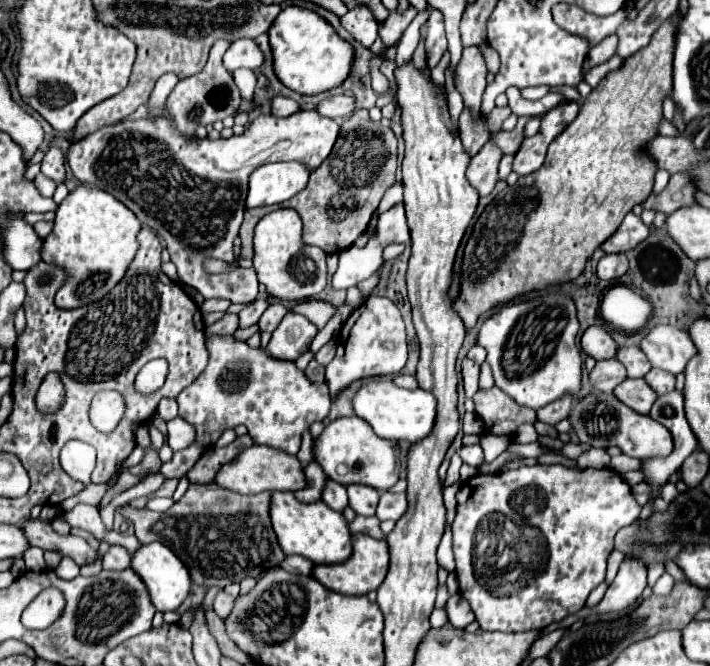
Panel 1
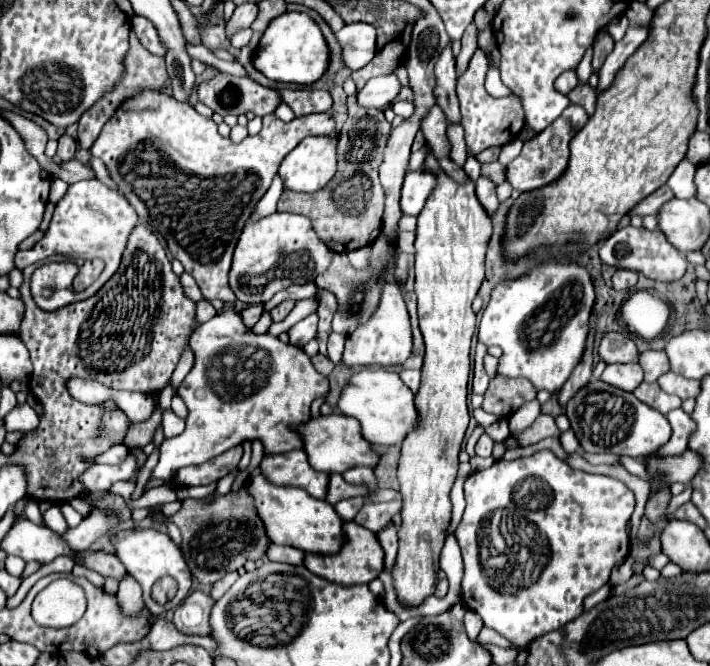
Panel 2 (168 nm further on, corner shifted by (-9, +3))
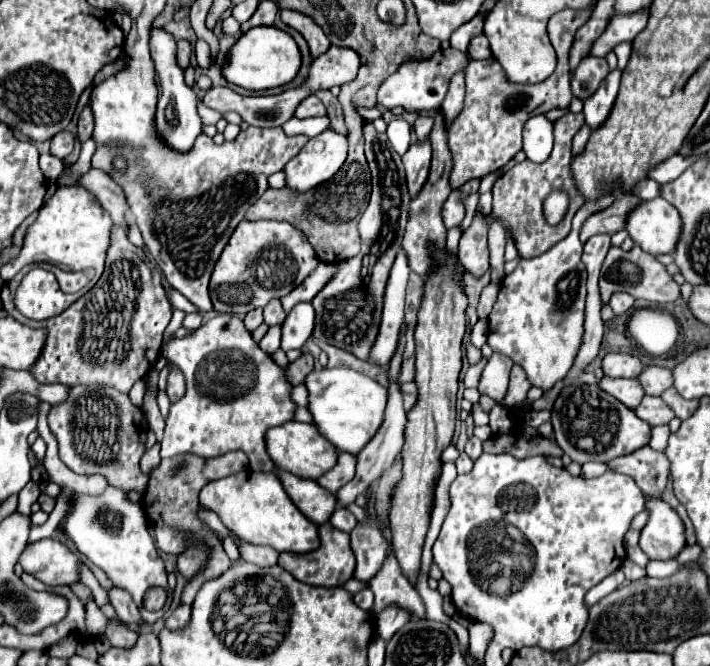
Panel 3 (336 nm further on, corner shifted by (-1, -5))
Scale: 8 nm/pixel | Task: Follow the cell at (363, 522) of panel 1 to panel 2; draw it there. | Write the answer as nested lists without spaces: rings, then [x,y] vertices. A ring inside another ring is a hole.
[[[393,523],[379,533],[379,543],[385,551],[385,571],[391,571],[397,557],[397,527]]]

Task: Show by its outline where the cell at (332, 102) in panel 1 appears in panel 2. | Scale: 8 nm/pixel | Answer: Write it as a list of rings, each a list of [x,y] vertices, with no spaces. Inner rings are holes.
[[[389,73],[389,75],[373,77],[357,93],[357,99],[359,99],[359,105],[363,105],[363,107],[385,107],[395,101],[399,91],[401,91],[401,83],[399,83],[397,75]]]

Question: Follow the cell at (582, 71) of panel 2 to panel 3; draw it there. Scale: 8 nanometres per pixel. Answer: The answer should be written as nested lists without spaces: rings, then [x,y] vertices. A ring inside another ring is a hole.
[[[643,7],[641,11],[635,11],[635,13],[627,13],[627,15],[615,13],[611,17],[611,23],[609,23],[607,31],[591,43],[591,49],[589,49],[587,55],[605,57],[609,53],[609,49],[613,49],[617,43],[633,41],[637,37],[637,33],[641,33],[645,29],[647,19],[649,19],[649,9],[647,7]]]

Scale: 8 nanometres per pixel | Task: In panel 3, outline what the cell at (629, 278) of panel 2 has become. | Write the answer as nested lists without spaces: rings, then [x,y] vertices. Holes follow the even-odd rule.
[[[625,291],[611,295],[611,301],[609,301],[609,305],[611,305],[611,309],[613,309],[615,315],[621,315],[621,313],[625,313],[627,309],[631,309],[633,303],[635,303],[635,299],[633,299],[631,295],[627,295]]]

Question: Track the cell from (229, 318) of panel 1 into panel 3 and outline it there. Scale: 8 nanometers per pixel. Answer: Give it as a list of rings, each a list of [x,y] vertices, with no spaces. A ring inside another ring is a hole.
[[[253,309],[245,315],[245,327],[247,331],[255,331],[259,325],[263,323],[263,311],[261,309]]]

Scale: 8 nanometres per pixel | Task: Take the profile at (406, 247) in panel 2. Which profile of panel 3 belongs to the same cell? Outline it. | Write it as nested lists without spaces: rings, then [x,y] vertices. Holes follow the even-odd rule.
[[[419,111],[419,115],[425,115],[425,117],[433,117],[435,125],[431,129],[431,135],[429,135],[429,141],[431,141],[431,147],[433,147],[433,159],[431,159],[431,171],[429,171],[429,179],[425,183],[425,187],[421,189],[421,193],[411,201],[411,219],[407,223],[407,229],[405,229],[405,237],[403,237],[403,245],[401,249],[407,251],[407,259],[409,259],[409,265],[411,265],[411,271],[419,273],[421,277],[427,275],[427,271],[431,269],[431,255],[427,251],[427,243],[429,239],[435,243],[439,243],[439,247],[445,245],[445,235],[447,235],[447,229],[441,221],[441,205],[443,201],[449,197],[451,193],[451,185],[449,185],[449,175],[451,175],[451,149],[447,147],[447,127],[443,127],[443,113],[441,111]]]

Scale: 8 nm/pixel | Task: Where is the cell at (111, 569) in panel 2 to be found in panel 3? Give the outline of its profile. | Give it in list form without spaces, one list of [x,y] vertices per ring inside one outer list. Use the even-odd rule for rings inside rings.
[[[111,587],[111,589],[107,589],[107,593],[109,593],[109,603],[115,607],[121,621],[143,623],[143,619],[139,615],[139,607],[133,603],[133,599],[127,591],[123,591],[119,587]]]

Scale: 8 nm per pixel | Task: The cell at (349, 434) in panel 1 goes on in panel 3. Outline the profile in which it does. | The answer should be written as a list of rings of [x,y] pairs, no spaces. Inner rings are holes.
[[[289,421],[279,427],[271,427],[265,435],[267,441],[267,453],[275,461],[277,469],[291,471],[297,477],[303,479],[319,479],[319,475],[327,473],[331,467],[335,467],[339,453],[323,435],[319,435],[319,429],[311,423],[299,423],[299,421]]]

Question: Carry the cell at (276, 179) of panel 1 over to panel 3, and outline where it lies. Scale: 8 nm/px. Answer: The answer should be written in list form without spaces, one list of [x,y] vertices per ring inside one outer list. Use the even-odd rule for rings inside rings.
[[[331,129],[309,139],[309,143],[285,165],[287,187],[295,193],[309,191],[331,179],[347,157],[347,139]]]

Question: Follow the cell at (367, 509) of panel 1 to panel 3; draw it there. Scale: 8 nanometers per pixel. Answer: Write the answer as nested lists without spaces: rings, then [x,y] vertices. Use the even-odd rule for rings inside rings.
[[[341,453],[337,465],[335,465],[331,471],[327,471],[325,475],[321,475],[321,477],[317,479],[317,483],[319,483],[321,487],[325,487],[327,491],[335,493],[335,491],[339,491],[347,481],[351,481],[353,477],[355,477],[355,455]]]

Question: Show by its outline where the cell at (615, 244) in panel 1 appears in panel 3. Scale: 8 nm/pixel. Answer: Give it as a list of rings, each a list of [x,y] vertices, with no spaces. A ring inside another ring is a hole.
[[[635,245],[631,251],[623,251],[621,247],[609,249],[609,253],[603,261],[603,267],[601,267],[599,287],[601,287],[603,303],[609,301],[613,291],[627,291],[635,299],[643,299],[649,303],[669,303],[669,301],[675,301],[679,297],[679,285],[667,273],[665,265],[659,263],[653,255],[645,253],[639,245]]]

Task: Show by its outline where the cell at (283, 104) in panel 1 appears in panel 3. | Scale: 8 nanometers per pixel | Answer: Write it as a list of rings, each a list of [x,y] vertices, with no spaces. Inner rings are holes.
[[[309,95],[309,99],[303,99],[303,103],[299,103],[299,109],[295,109],[295,117],[303,119],[303,117],[323,117],[325,115],[325,105],[315,97]]]

